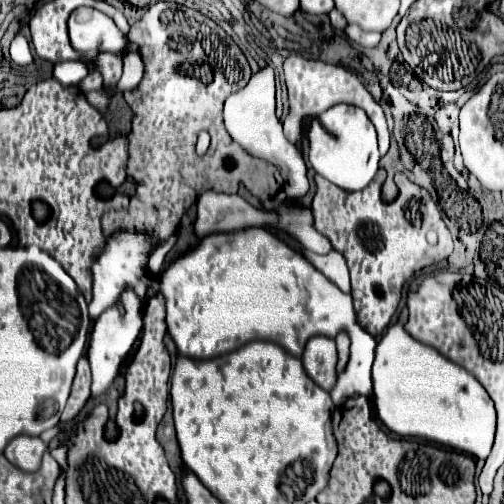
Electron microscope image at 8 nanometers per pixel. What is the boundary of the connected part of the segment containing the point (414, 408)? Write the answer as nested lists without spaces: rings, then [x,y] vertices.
[[[393,323],[379,339],[373,361],[373,403],[379,411],[379,419],[401,437],[419,437],[427,439],[469,455],[477,459],[487,459],[491,453],[493,437],[495,437],[495,407],[483,385],[467,373],[457,363],[449,361],[437,349],[419,343],[413,339],[403,323]]]

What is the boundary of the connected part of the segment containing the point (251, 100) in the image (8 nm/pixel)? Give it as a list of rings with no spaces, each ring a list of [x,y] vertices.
[[[267,65],[265,69],[255,73],[241,91],[227,97],[223,115],[225,115],[225,127],[227,127],[229,135],[247,153],[251,153],[253,157],[271,161],[275,167],[279,167],[279,171],[285,179],[282,190],[287,197],[301,199],[309,191],[303,155],[291,141],[287,141],[287,137],[283,135],[283,129],[281,129],[281,121],[275,115],[275,75],[273,75],[271,65]]]

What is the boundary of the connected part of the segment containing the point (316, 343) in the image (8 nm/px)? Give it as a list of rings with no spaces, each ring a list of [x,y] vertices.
[[[311,337],[303,351],[303,365],[307,375],[325,391],[331,391],[337,383],[337,347],[331,337]]]

